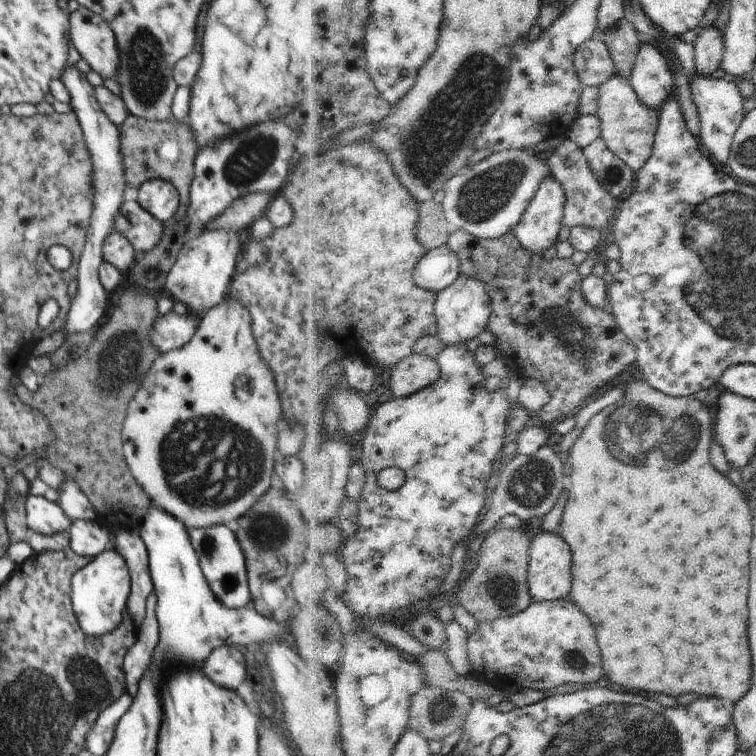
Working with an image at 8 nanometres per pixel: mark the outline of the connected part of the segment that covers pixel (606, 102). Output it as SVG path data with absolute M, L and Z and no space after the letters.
M618 74L601 86L598 114L603 120L603 137L608 146L634 171L642 171L656 150L661 129L661 112L643 103L633 83Z

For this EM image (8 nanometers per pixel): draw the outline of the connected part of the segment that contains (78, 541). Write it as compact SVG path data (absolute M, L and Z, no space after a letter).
M77 519L68 528L70 534L69 547L79 556L94 559L106 551L106 544L110 540L110 533L101 521Z

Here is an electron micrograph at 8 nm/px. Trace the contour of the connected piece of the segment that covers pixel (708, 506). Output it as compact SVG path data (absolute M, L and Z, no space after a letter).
M646 378L636 379L620 402L614 407L601 411L585 428L572 450L574 464L574 486L570 492L570 502L566 518L562 522L562 536L574 546L574 594L572 600L582 606L582 610L598 626L602 656L606 662L606 674L624 686L634 690L658 692L658 694L698 694L698 696L718 696L728 698L738 704L750 693L752 664L750 664L750 542L752 542L752 514L750 504L742 490L732 484L732 480L720 474L712 464L710 448L716 441L714 418L710 410L693 397L681 398L657 390Z

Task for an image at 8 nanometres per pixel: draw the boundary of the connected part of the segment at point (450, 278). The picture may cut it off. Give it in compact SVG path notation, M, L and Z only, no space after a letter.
M449 245L431 251L417 267L416 280L423 288L442 293L462 275L463 261Z

